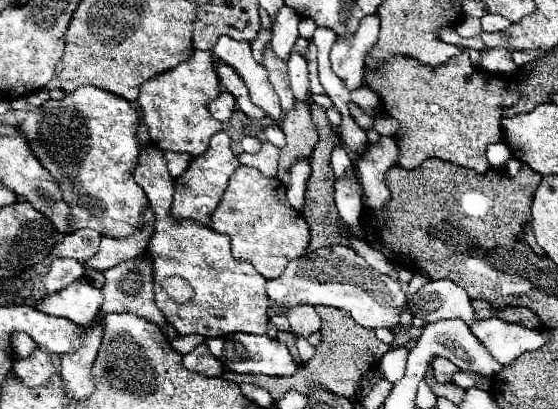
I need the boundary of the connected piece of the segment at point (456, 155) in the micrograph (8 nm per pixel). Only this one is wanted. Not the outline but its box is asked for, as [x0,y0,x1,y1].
[366,50,518,172]

